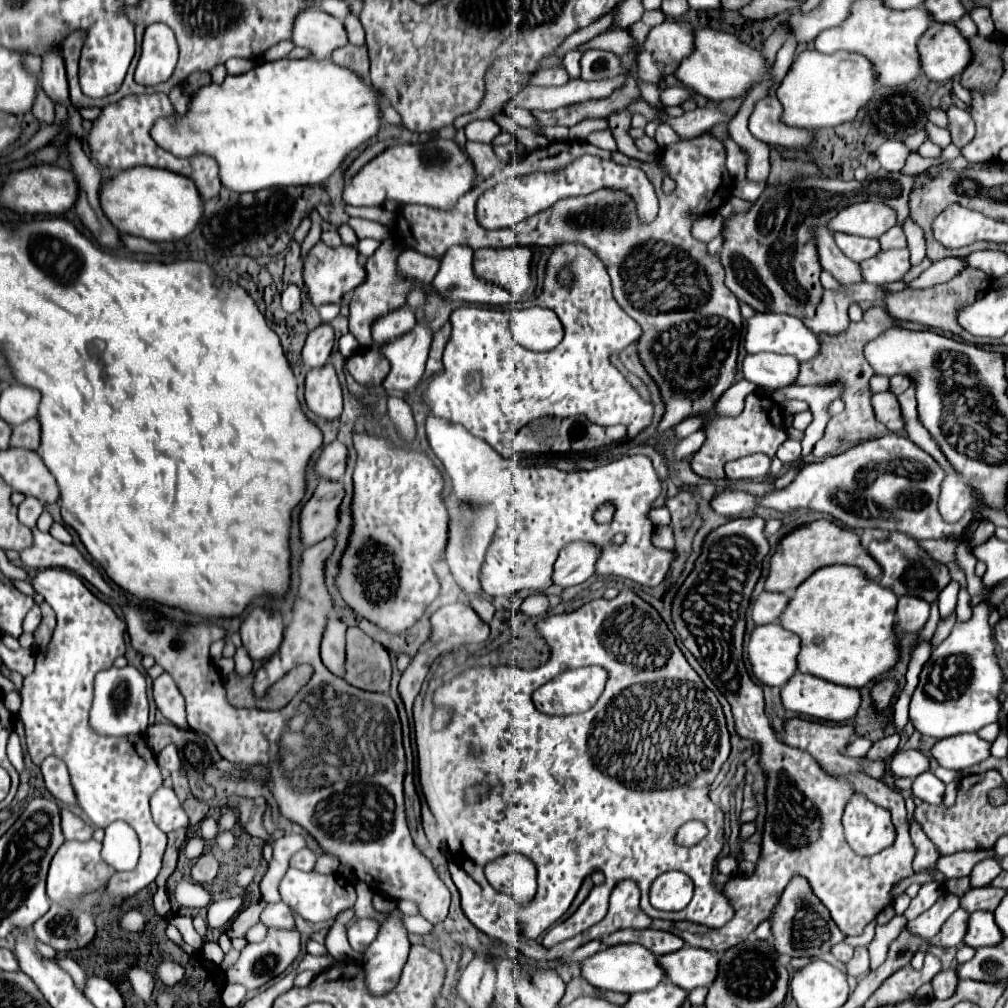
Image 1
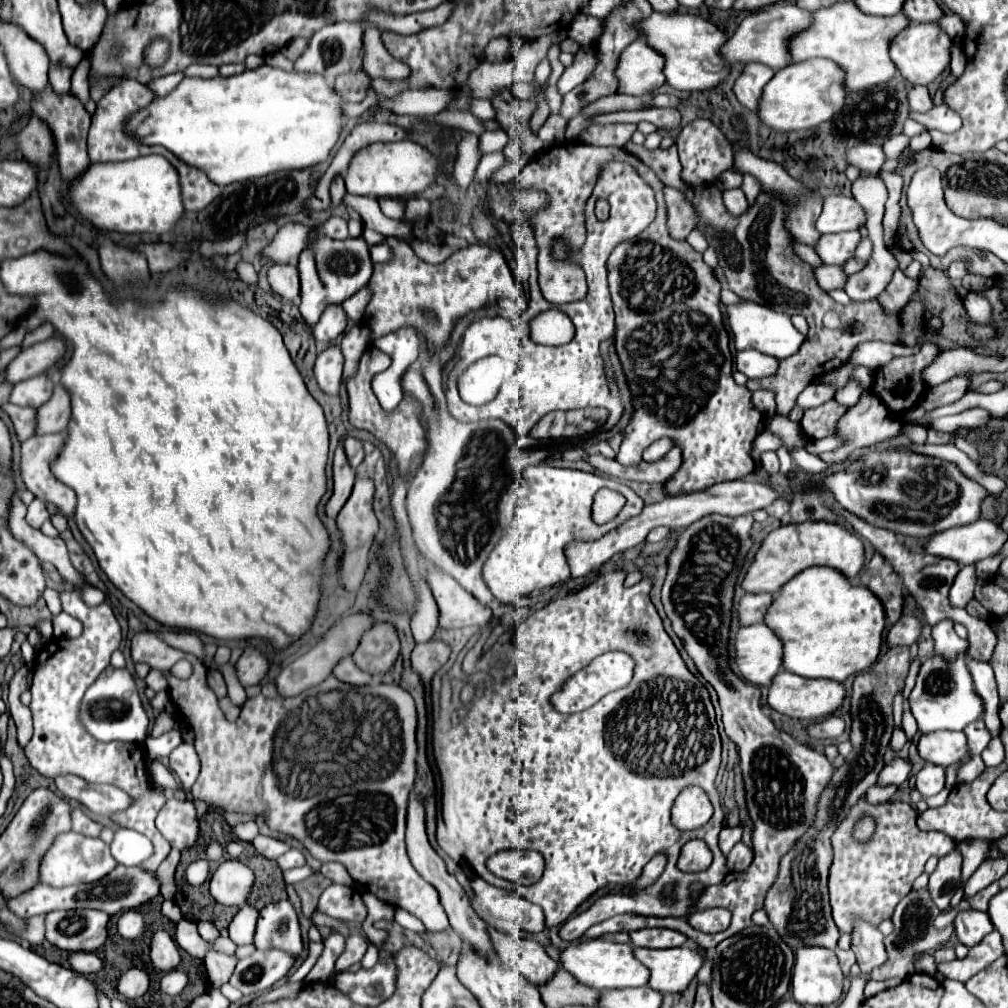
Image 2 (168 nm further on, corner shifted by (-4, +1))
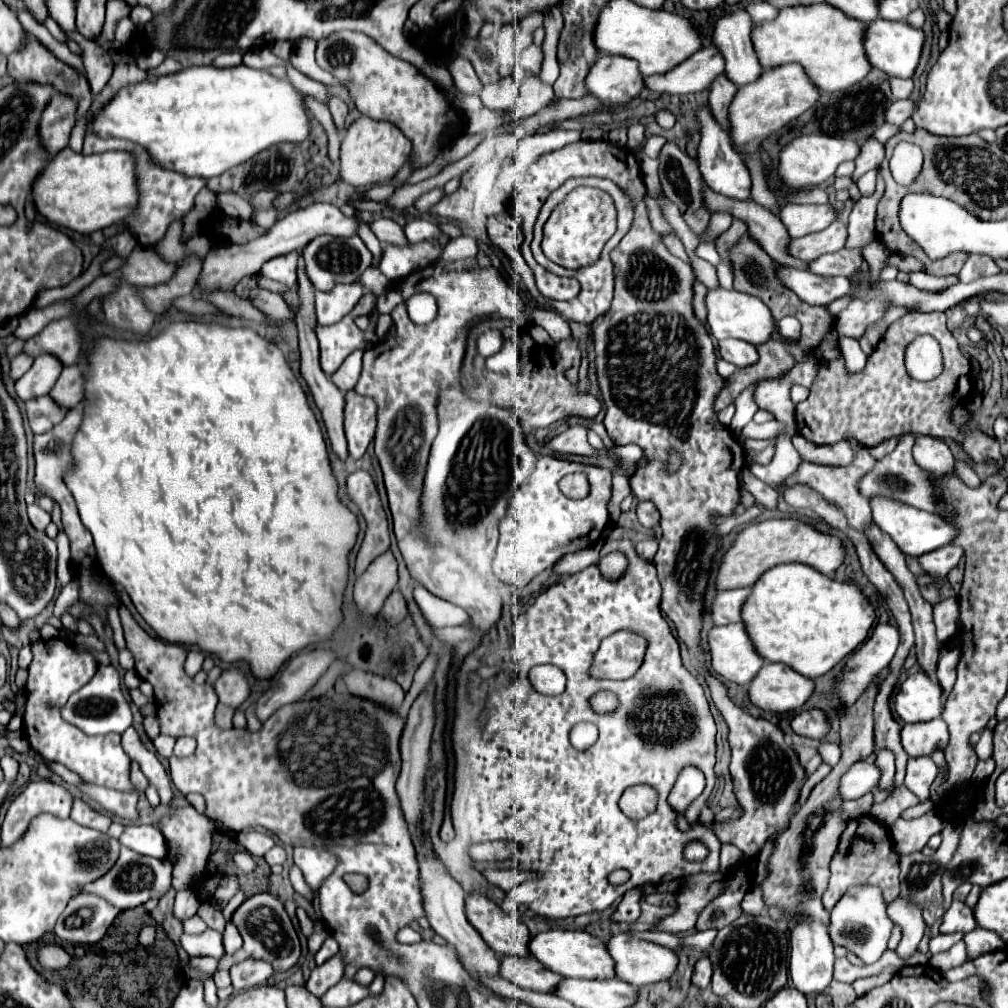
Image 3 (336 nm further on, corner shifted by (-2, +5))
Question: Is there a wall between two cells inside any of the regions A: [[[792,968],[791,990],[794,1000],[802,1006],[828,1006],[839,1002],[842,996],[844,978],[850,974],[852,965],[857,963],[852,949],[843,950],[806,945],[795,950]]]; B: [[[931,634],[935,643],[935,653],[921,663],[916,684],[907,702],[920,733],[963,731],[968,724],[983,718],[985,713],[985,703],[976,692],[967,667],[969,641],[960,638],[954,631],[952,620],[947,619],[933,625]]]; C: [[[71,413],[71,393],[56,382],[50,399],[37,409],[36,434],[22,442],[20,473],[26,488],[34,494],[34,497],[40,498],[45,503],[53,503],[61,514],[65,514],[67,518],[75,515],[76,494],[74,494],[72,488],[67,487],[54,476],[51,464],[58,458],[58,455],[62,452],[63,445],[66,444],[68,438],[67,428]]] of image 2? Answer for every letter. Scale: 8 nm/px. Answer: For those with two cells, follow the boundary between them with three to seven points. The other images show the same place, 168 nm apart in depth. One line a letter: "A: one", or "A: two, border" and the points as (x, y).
A: two, border (835, 950), (841, 972), (845, 976)
B: two, border (934, 653), (947, 661), (952, 661), (962, 653), (966, 654)
C: two, border (66, 430), (51, 433), (36, 434)

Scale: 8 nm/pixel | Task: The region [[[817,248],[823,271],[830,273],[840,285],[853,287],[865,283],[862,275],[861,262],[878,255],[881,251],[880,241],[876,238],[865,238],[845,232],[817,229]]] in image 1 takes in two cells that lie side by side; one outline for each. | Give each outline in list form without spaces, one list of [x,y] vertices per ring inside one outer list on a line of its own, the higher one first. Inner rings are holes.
[[[817,229],[817,248],[823,271],[830,273],[840,285],[853,287],[865,283],[861,263],[841,252],[832,231]]]
[[[835,232],[833,237],[841,252],[855,262],[865,262],[881,251],[880,241],[876,238],[865,238],[845,232]]]

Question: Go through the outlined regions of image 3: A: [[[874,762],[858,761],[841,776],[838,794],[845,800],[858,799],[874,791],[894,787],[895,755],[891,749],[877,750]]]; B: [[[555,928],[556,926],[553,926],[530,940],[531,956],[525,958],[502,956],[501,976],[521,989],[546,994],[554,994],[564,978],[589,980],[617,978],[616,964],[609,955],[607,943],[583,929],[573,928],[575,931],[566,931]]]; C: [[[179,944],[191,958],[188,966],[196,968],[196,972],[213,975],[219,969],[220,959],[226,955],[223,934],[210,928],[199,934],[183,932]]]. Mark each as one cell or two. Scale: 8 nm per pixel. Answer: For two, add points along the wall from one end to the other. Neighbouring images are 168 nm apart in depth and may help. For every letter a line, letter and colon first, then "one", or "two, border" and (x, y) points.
A: two, border (875, 763), (880, 770), (877, 787)
B: two, border (531, 955), (545, 967), (564, 977)
C: two, border (190, 957), (205, 954), (220, 958)

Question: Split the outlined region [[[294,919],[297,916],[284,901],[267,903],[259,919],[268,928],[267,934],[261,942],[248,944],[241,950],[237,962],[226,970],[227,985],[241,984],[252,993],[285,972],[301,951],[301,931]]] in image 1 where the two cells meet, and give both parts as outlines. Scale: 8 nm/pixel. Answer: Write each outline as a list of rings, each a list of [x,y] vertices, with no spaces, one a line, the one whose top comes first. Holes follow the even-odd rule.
[[[284,901],[269,902],[260,913],[260,921],[270,928],[291,929],[297,926],[294,922],[297,916],[294,915],[291,906]]]
[[[298,926],[291,929],[270,928],[261,942],[251,943],[241,950],[236,963],[226,970],[227,985],[241,984],[250,993],[256,992],[266,982],[280,976],[298,958],[301,951],[301,931]]]

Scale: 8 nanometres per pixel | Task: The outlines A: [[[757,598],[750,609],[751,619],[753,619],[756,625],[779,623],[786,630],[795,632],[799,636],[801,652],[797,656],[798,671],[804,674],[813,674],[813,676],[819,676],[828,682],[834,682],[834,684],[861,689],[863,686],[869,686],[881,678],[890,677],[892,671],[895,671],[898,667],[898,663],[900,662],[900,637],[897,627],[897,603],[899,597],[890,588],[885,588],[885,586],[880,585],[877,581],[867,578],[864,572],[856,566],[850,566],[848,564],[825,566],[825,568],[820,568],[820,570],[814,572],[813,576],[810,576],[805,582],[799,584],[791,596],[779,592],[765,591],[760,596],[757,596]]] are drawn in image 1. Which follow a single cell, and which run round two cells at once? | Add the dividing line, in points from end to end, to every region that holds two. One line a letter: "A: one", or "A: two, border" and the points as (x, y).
A: two, border (790, 596), (785, 610), (779, 616), (779, 622)

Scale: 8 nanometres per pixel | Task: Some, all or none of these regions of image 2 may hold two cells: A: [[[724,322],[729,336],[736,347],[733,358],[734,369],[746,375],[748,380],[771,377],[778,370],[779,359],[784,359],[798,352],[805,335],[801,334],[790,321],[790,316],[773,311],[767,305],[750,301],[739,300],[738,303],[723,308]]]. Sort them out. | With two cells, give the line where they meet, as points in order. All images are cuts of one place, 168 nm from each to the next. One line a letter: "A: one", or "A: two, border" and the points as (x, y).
A: two, border (738, 351), (743, 348), (754, 348), (778, 359)

